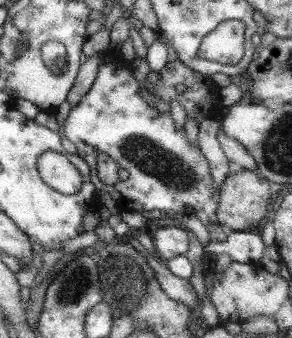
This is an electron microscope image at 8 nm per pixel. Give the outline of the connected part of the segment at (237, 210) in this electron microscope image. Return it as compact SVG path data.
M233 168L219 186L217 208L212 215L212 220L229 231L254 231L254 227L260 227L258 223L268 213L264 209L270 199L268 180L262 179L257 173L239 168Z

